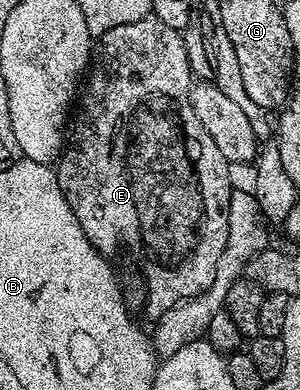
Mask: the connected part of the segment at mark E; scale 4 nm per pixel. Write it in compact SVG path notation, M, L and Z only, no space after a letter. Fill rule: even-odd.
M154 16L133 20L133 24L117 24L117 28L109 28L98 35L94 43L89 69L85 74L85 85L78 99L79 115L76 118L74 115L73 118L75 131L72 134L70 131L69 141L57 159L59 187L69 208L77 216L89 244L93 244L95 249L104 256L111 256L119 245L123 245L135 257L135 262L143 273L141 281L145 287L145 310L152 316L161 315L179 303L197 298L199 294L203 294L210 288L217 276L218 260L225 252L229 236L229 200L233 191L229 182L228 161L225 156L221 156L221 148L217 148L213 136L205 132L201 120L197 120L197 112L193 112L192 85L191 65L189 56L185 52L185 40L180 31L169 28L169 24L161 24L161 20L157 20Z

